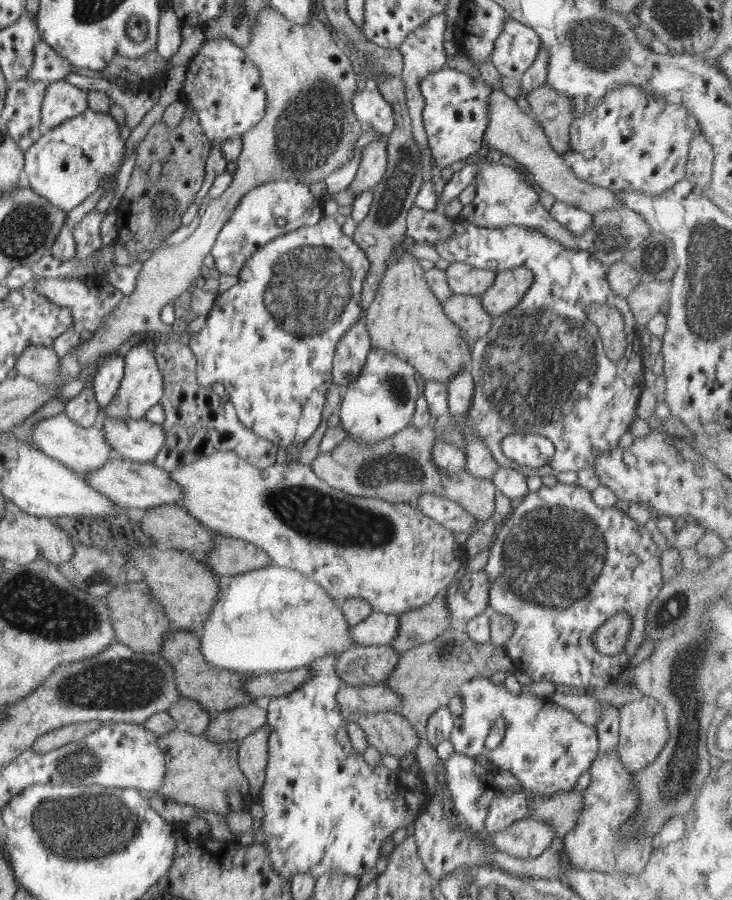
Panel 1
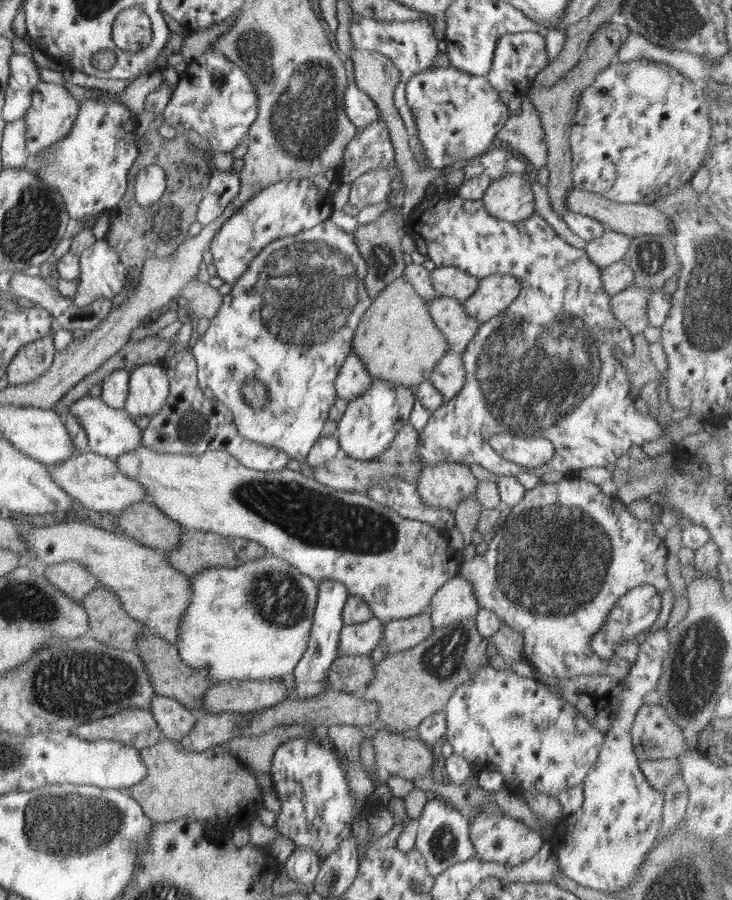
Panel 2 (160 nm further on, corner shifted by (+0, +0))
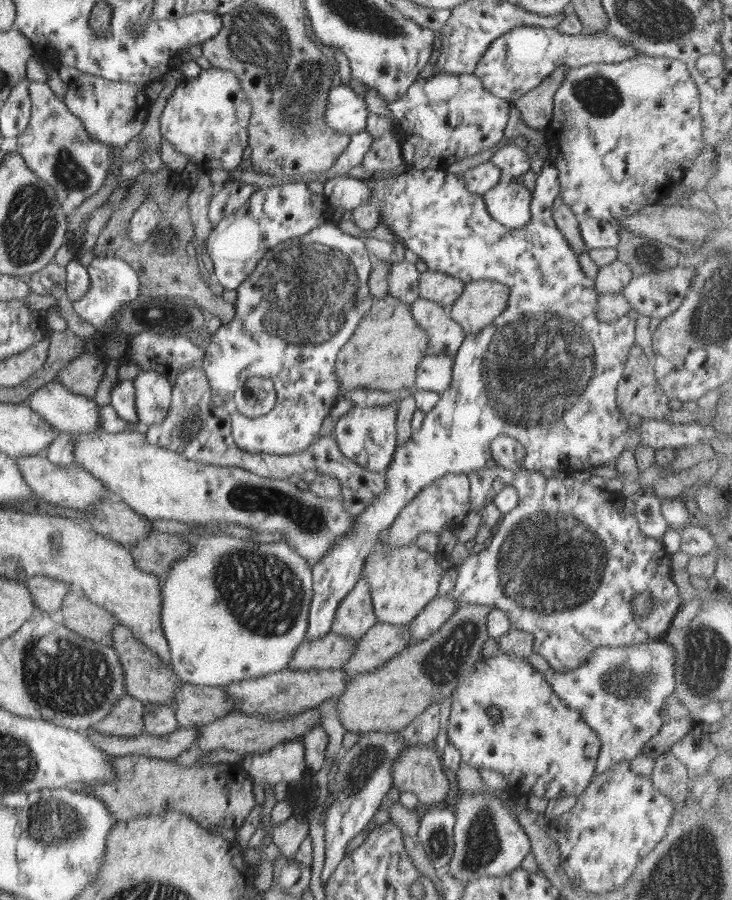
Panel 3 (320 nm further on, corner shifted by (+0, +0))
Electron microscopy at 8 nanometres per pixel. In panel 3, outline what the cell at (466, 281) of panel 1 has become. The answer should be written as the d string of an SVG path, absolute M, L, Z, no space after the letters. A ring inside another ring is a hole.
M427 270L419 278L419 298L438 302L448 309L462 294L465 282L442 272Z

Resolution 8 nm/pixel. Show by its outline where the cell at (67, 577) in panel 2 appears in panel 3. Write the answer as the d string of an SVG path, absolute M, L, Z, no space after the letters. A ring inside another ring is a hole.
M37 575L25 581L27 588L30 588L32 603L38 612L50 614L61 609L62 602L66 595L74 590L73 586L56 579Z

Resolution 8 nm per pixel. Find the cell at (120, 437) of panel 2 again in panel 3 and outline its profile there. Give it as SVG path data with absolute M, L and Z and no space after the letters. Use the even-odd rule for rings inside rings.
M53 380L40 386L29 396L27 404L58 431L66 433L91 433L96 429L102 429L101 422L99 422L99 410L101 408L96 404L94 398L74 394L60 382L54 382Z

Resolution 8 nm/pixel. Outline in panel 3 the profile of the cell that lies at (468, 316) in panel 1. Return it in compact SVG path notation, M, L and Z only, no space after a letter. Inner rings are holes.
M416 299L409 303L412 316L428 335L426 355L454 356L466 335L462 326L449 317L448 308L438 302Z

